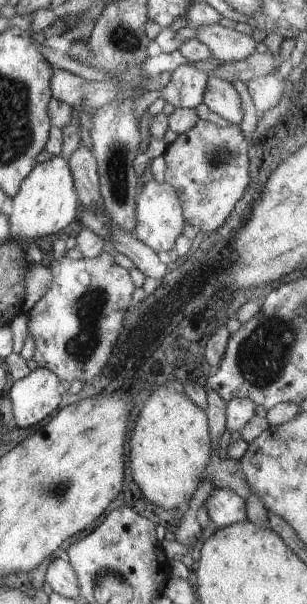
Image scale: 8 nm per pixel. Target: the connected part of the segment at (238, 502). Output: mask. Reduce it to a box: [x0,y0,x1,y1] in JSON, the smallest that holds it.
[204,488,247,529]

